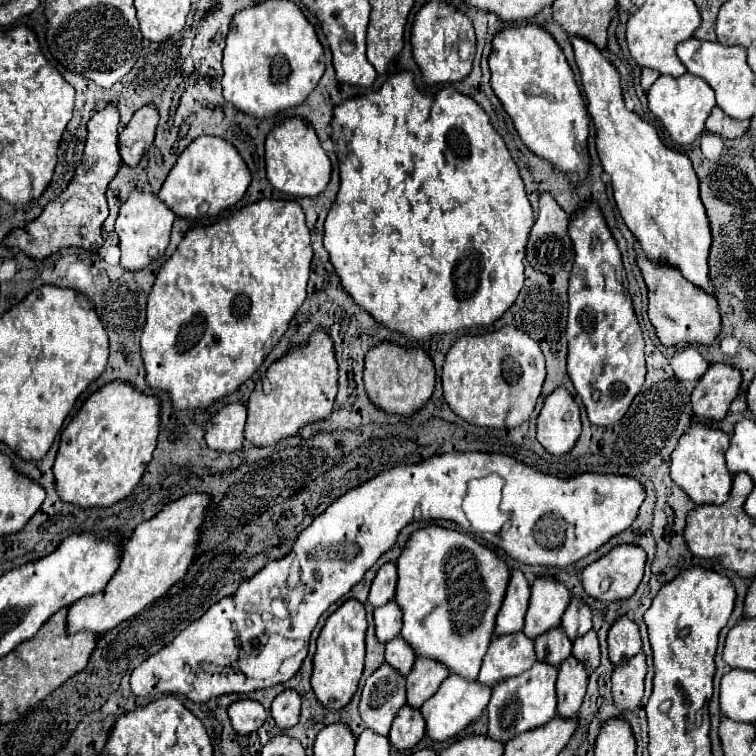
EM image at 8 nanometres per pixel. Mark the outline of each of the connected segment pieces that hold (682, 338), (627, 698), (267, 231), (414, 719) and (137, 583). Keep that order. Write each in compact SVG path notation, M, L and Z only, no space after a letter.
M637 254L637 266L649 288L649 320L657 330L657 338L663 346L685 346L703 344L711 346L721 334L721 318L717 312L717 300L689 280L685 280L677 270L665 264L653 264L645 256Z
M645 654L633 656L629 662L617 666L613 670L613 704L621 710L635 710L643 696L643 678L647 672Z
M259 200L255 204L247 204L229 218L223 218L211 226L193 228L185 234L181 240L177 252L163 264L161 272L157 274L157 280L151 288L149 300L147 300L147 322L141 334L141 358L145 364L145 382L153 390L161 390L169 394L169 402L175 412L181 410L203 410L207 412L215 402L221 402L225 396L233 394L245 380L253 376L253 372L263 364L267 354L279 344L279 340L285 336L289 322L293 320L295 312L299 310L301 302L305 302L305 288L309 278L309 266L311 266L311 242L309 242L309 228L305 224L305 216L301 206L295 200Z
M403 706L401 712L395 716L387 738L395 750L409 750L423 738L423 734L425 734L425 722L421 718L421 712Z
M187 494L171 504L167 504L157 516L151 520L139 524L129 538L119 566L105 586L101 594L81 598L81 602L75 602L67 612L67 634L75 634L81 630L91 630L95 636L101 636L115 626L119 626L123 620L139 614L145 606L161 598L169 592L169 588L181 580L195 556L197 546L197 534L199 526L205 518L205 510L209 506L209 496L205 494Z

